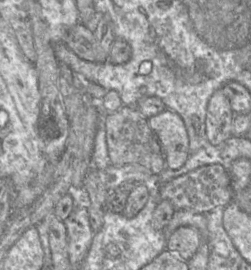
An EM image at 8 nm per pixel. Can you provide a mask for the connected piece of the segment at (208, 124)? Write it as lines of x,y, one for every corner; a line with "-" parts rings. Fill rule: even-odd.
222,88
217,89
208,101
205,118
206,139
210,144
219,145
232,135
234,116
235,113

